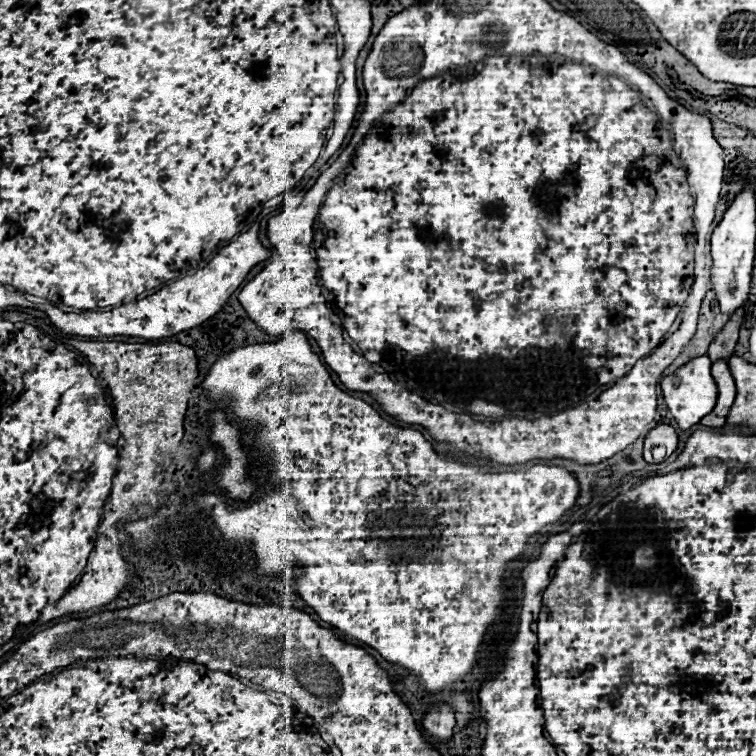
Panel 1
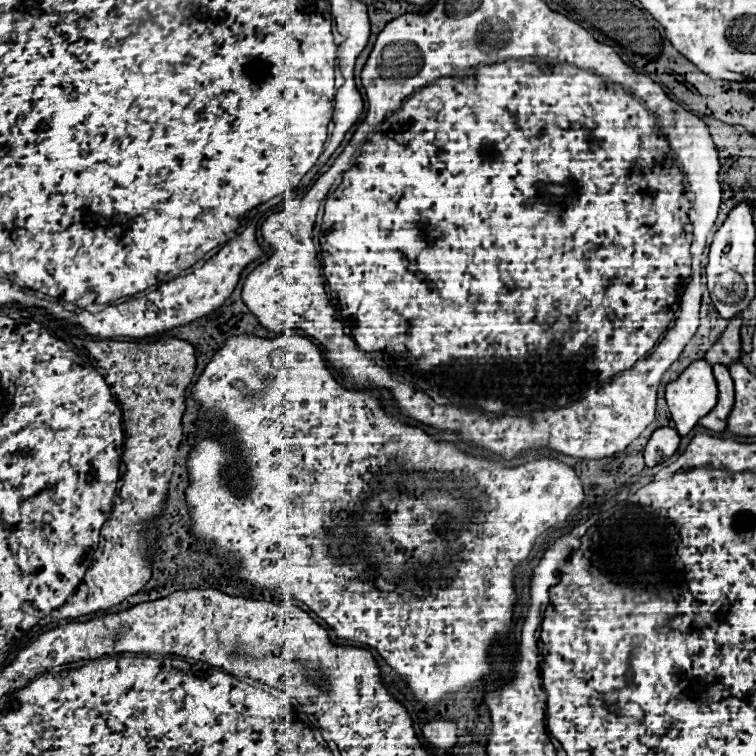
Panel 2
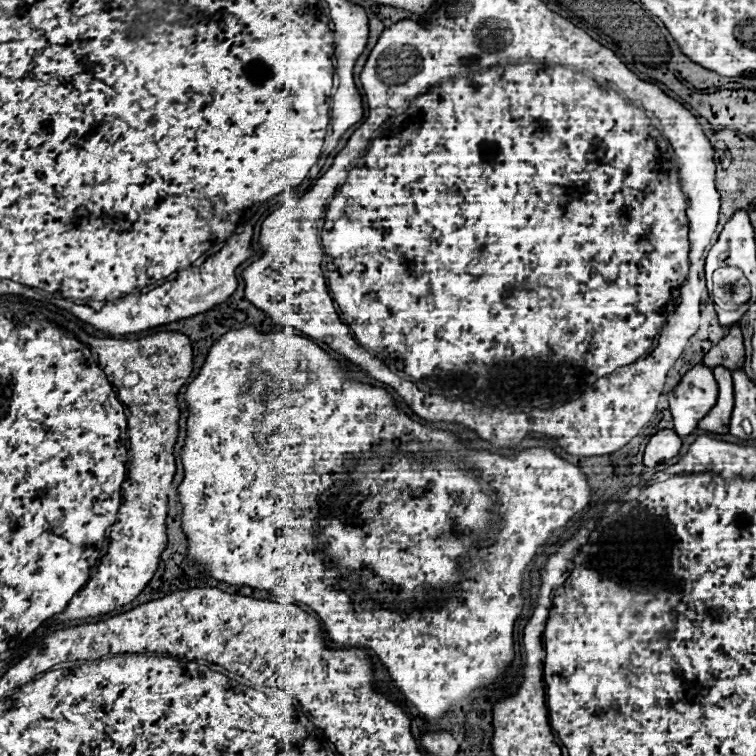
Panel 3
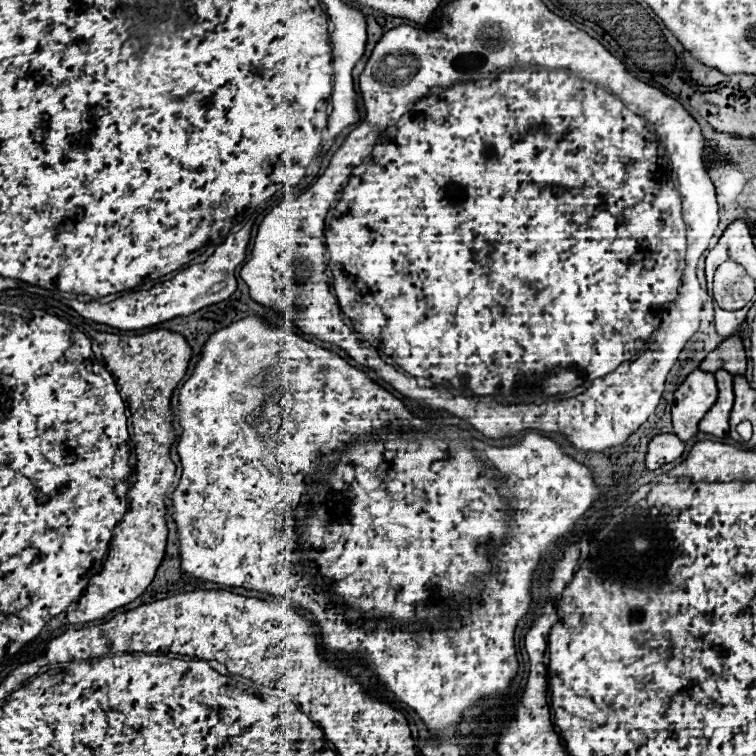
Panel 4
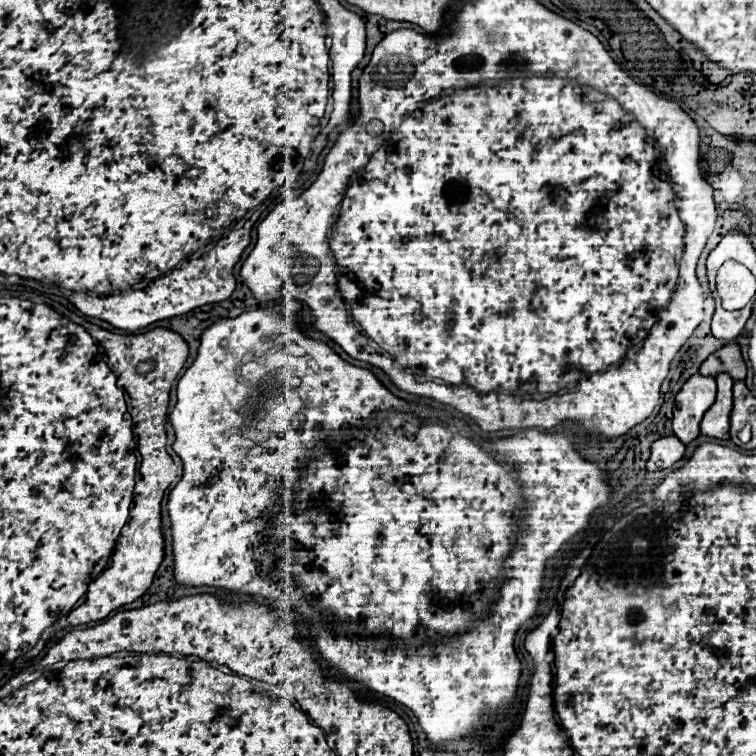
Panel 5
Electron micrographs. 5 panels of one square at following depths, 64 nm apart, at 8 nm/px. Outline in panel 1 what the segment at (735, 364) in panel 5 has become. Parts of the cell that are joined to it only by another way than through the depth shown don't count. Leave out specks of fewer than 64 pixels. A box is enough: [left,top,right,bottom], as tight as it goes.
[708,308,744,360]

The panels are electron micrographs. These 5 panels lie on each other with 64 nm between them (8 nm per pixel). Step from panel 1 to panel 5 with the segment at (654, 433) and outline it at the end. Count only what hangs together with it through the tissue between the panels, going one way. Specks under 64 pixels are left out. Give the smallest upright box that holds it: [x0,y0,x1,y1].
[646,436,684,472]

